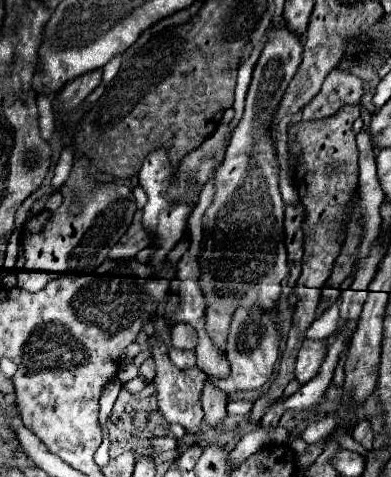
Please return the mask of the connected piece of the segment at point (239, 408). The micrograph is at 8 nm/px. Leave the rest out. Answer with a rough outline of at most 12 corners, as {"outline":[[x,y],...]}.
{"outline":[[230,401],[229,415],[247,415],[251,411],[251,401]]}

